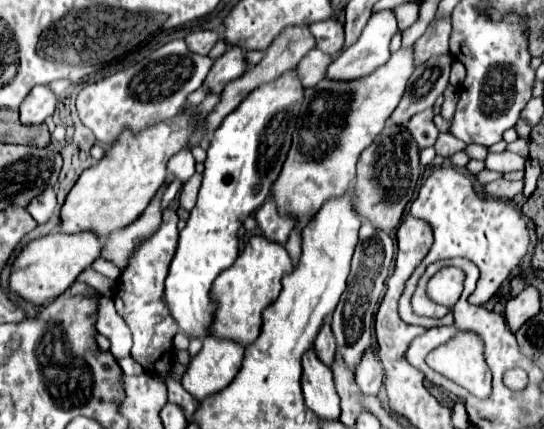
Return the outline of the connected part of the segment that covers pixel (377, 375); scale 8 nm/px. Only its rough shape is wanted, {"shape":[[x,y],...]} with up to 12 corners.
{"shape":[[368,351],[356,371],[366,395],[378,395],[382,365]]}

